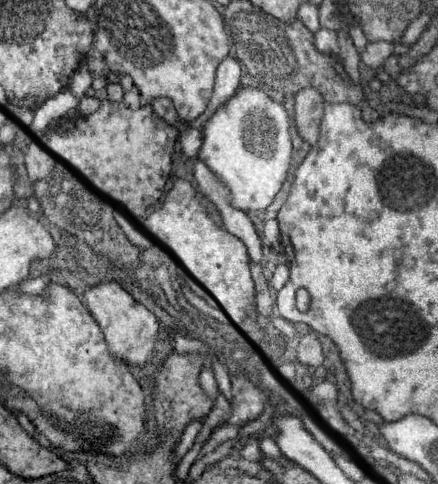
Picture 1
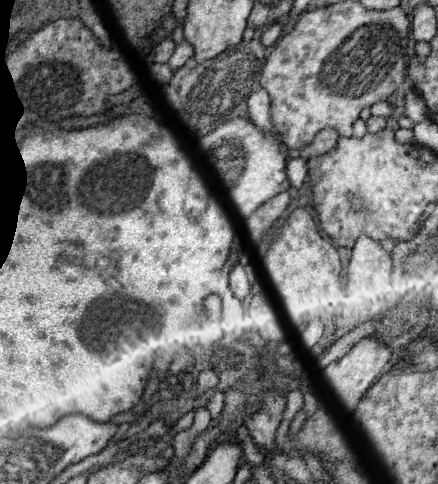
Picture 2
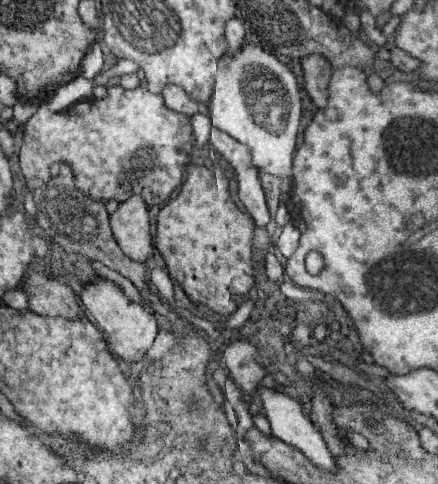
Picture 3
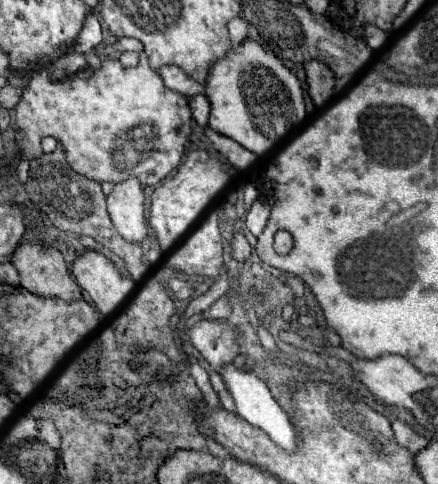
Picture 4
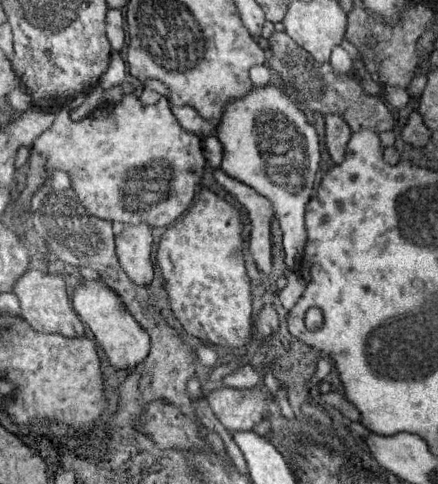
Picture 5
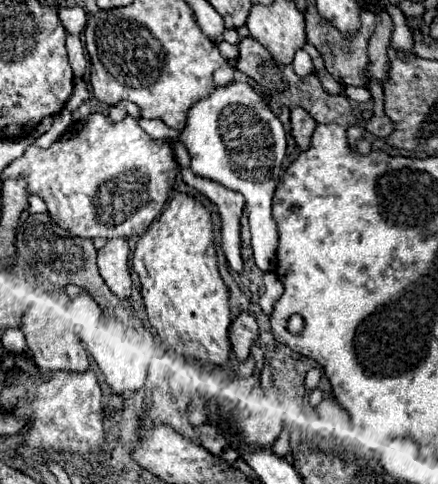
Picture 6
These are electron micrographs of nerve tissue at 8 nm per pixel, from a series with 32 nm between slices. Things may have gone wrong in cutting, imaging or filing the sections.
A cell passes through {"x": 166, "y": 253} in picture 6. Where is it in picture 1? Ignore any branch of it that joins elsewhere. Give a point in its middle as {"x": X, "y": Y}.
{"x": 201, "y": 268}

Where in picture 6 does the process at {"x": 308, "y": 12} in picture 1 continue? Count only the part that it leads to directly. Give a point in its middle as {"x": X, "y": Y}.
{"x": 303, "y": 64}

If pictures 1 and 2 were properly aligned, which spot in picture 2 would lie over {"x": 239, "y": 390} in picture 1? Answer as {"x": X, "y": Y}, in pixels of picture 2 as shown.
{"x": 276, "y": 420}

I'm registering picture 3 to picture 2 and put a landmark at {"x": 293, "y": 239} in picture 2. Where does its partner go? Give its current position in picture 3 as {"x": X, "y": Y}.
{"x": 203, "y": 196}

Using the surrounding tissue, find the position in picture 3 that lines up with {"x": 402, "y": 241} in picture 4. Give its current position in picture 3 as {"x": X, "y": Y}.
{"x": 431, "y": 253}

